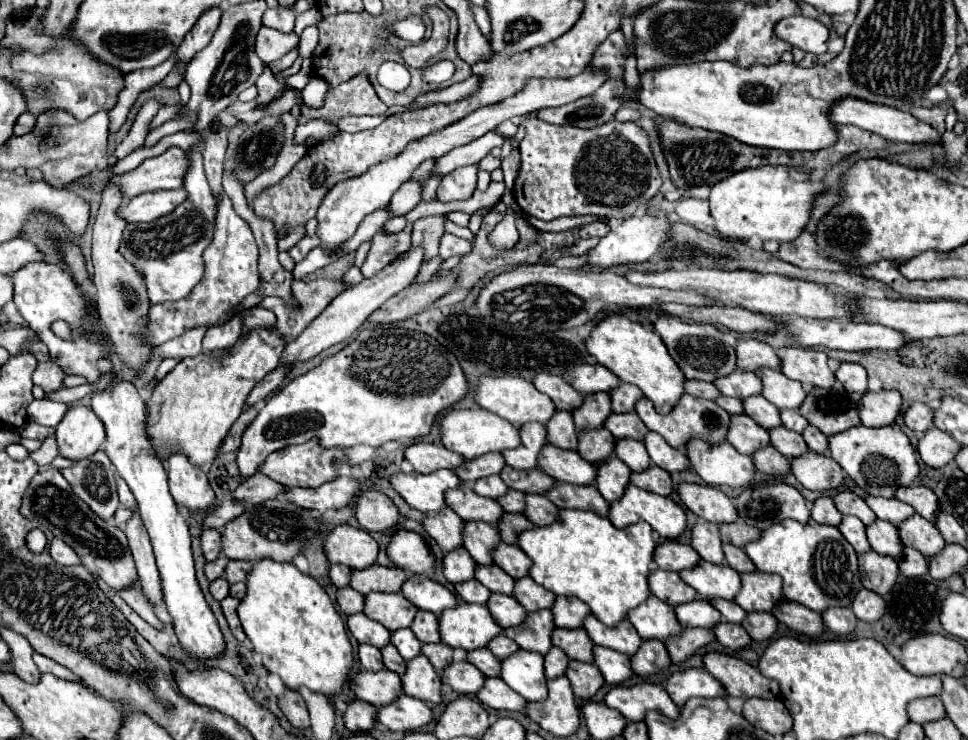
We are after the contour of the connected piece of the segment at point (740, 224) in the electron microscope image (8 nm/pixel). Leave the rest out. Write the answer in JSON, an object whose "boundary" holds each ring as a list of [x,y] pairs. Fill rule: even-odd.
{"boundary":[[[759,166],[751,170],[737,172],[727,180],[715,184],[707,198],[711,208],[711,218],[715,220],[715,230],[725,238],[749,240],[759,236],[763,242],[787,242],[807,226],[811,202],[823,184],[813,180],[809,174],[795,168],[781,166]]]}

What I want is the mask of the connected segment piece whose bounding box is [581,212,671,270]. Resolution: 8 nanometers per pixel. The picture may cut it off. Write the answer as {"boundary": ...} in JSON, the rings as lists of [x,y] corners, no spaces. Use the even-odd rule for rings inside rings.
{"boundary":[[[637,214],[633,218],[627,218],[627,220],[621,220],[619,224],[613,226],[613,230],[603,236],[599,240],[599,244],[589,250],[585,256],[581,256],[583,260],[583,266],[587,264],[589,268],[599,268],[599,270],[607,270],[607,268],[617,268],[617,266],[623,266],[623,264],[639,264],[639,262],[645,262],[649,256],[653,256],[659,248],[659,244],[663,240],[667,240],[669,236],[669,228],[671,228],[671,222],[669,220],[659,220],[655,216],[649,216],[649,214]]]}

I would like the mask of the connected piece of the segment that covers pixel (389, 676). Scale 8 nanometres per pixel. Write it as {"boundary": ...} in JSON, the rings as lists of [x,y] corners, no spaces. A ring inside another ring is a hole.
{"boundary":[[[381,670],[381,672],[359,672],[353,682],[351,688],[355,692],[355,696],[363,702],[373,704],[375,708],[393,704],[401,694],[401,676],[391,672],[391,670]]]}

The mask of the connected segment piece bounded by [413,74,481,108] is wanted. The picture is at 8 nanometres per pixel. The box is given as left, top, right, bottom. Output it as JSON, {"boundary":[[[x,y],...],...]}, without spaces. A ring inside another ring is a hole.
{"boundary":[[[471,76],[463,82],[457,82],[453,86],[441,88],[441,90],[431,90],[431,92],[423,92],[413,100],[413,106],[417,108],[429,108],[429,106],[439,106],[439,104],[455,104],[471,94],[475,94],[479,90],[481,84],[481,76]]]}

